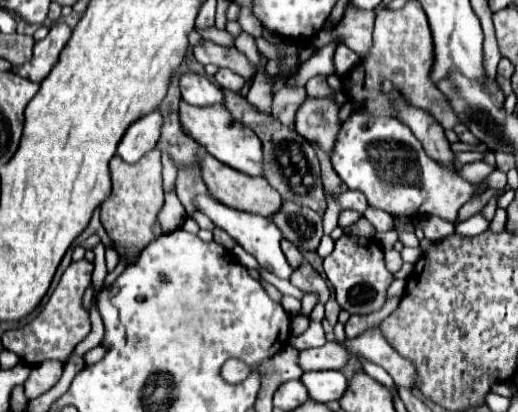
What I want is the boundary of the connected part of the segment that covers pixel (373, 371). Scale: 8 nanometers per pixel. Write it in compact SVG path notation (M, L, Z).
M357 357L357 359L359 359L359 363L363 365L363 371L365 371L369 377L377 379L379 383L383 383L383 385L385 385L385 387L389 387L389 389L391 389L391 387L395 387L395 385L393 385L393 379L391 379L391 377L389 377L381 367L379 367L379 365L373 365L373 363L369 363L369 361L361 359L361 357Z

